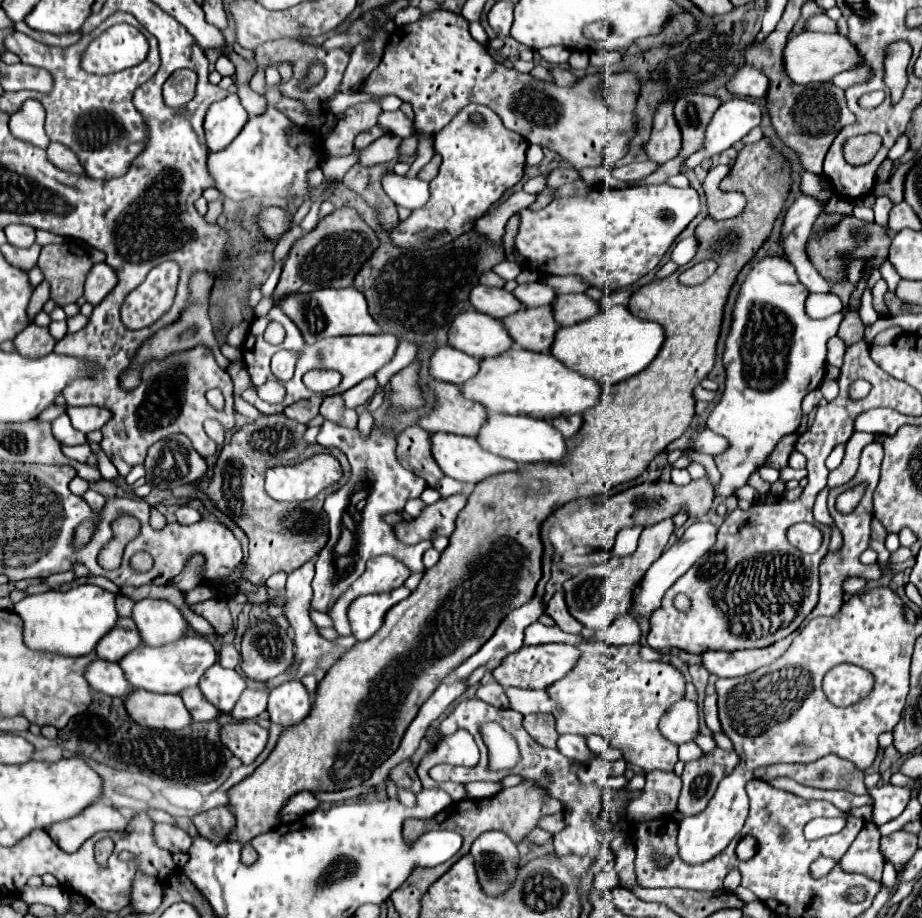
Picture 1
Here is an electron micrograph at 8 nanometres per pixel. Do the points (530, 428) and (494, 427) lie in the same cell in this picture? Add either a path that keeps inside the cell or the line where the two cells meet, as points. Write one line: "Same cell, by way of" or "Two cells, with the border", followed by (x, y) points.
Same cell, by way of (528, 433)

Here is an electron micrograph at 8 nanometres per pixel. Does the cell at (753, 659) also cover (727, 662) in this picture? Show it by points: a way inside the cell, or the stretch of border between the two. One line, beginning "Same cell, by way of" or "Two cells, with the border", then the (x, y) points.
Same cell, by way of (740, 667)

